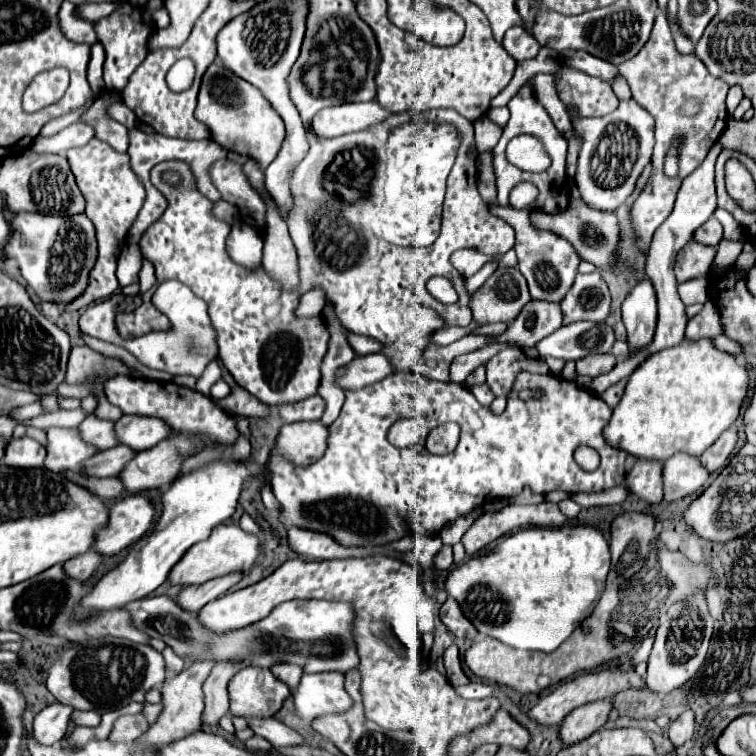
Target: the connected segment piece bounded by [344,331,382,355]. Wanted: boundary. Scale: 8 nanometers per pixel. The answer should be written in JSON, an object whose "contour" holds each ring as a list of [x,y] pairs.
{"contour":[[[344,331],[346,339],[350,343],[350,347],[356,351],[356,355],[366,355],[366,353],[376,353],[382,351],[382,345],[378,341],[372,341],[370,337],[362,337],[362,335],[354,335],[350,331]]]}

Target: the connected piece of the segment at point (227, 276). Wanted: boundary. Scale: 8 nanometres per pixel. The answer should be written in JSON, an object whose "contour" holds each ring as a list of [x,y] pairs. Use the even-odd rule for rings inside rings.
{"contour":[[[164,161],[152,169],[152,185],[162,191],[168,199],[168,207],[162,213],[162,217],[150,225],[150,229],[144,231],[140,239],[140,249],[142,255],[154,265],[156,269],[156,285],[176,279],[192,289],[192,293],[208,303],[208,315],[212,321],[212,327],[216,331],[216,343],[218,343],[218,357],[222,359],[224,367],[230,371],[234,381],[250,391],[256,399],[262,403],[274,407],[282,403],[296,403],[302,401],[318,391],[322,373],[320,373],[320,363],[326,355],[328,349],[328,329],[326,323],[316,317],[316,319],[298,319],[294,315],[294,309],[298,305],[300,295],[286,293],[282,291],[268,275],[264,269],[258,271],[248,271],[240,265],[236,265],[228,253],[226,253],[226,237],[230,233],[230,225],[224,223],[222,219],[216,219],[210,215],[212,203],[198,193],[194,175],[190,167],[182,161]],[[166,171],[174,171],[180,175],[178,185],[170,185],[162,179]]]}

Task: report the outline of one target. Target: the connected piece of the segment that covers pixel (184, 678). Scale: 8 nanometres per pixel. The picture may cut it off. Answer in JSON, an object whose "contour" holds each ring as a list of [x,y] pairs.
{"contour":[[[212,661],[192,663],[186,669],[182,669],[176,677],[166,677],[162,685],[162,713],[158,715],[156,723],[146,729],[146,735],[140,735],[136,743],[142,743],[146,751],[154,747],[166,747],[166,743],[174,743],[174,739],[184,739],[186,735],[192,735],[194,731],[202,729],[202,711],[204,711],[204,693],[202,683],[206,681]]]}

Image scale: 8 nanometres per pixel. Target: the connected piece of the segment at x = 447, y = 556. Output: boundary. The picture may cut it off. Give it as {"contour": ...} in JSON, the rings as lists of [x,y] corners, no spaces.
{"contour":[[[444,545],[442,551],[438,553],[436,557],[436,569],[438,571],[450,571],[454,567],[454,559],[452,559],[452,547],[450,545]]]}

